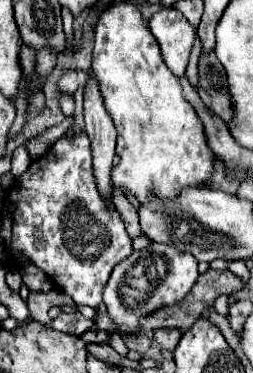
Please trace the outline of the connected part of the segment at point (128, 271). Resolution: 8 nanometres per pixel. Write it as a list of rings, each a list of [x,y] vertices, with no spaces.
[[[150,243],[142,251],[134,251],[126,261],[120,261],[104,287],[104,303],[108,315],[118,323],[120,331],[136,333],[138,319],[148,313],[178,303],[198,279],[198,261],[190,253],[178,253],[170,245]]]

